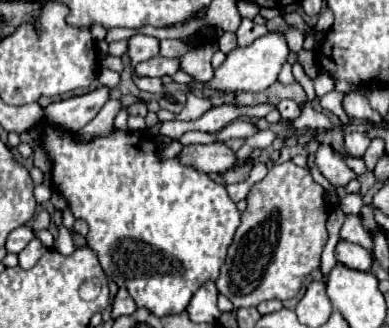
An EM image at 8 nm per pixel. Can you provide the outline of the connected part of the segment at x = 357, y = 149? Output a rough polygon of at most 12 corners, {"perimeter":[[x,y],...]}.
{"perimeter":[[347,133],[345,151],[363,157],[371,139],[365,133]]}

